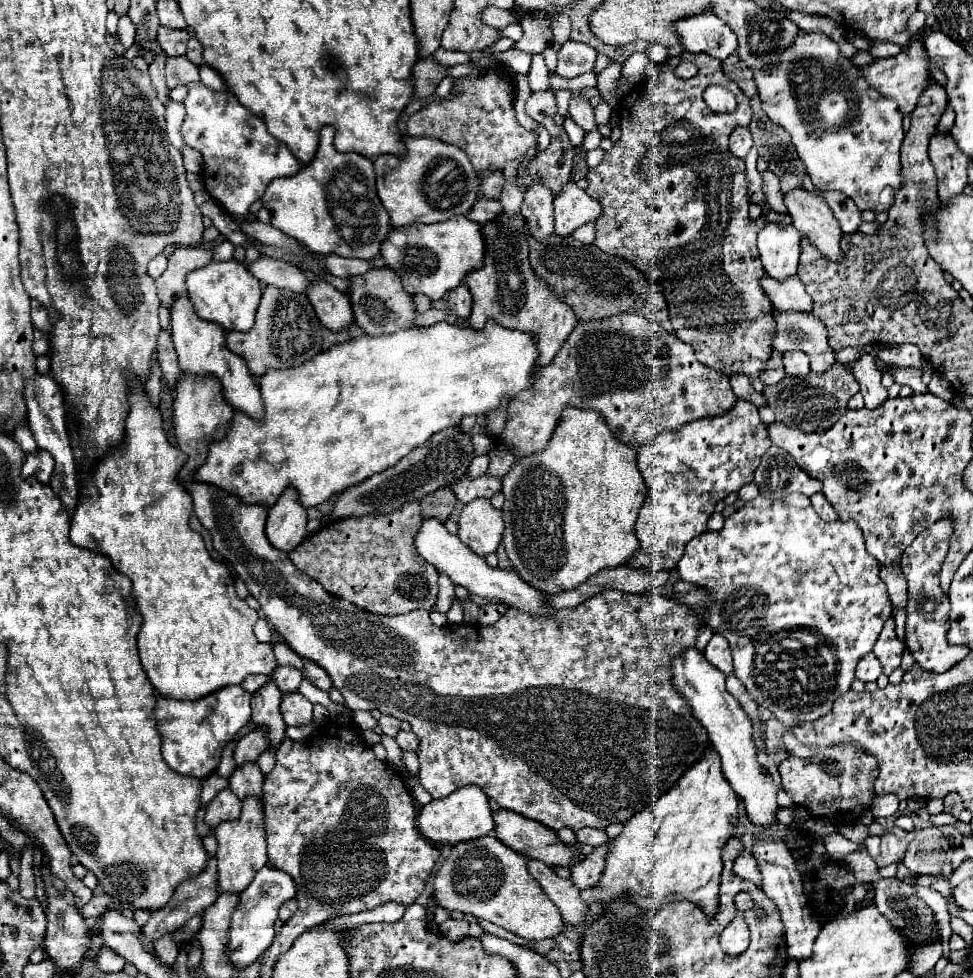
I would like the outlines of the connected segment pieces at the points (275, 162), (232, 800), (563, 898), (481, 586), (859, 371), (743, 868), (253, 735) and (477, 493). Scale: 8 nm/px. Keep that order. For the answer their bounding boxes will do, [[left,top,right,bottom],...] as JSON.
[[180,82,300,220],[206,790,242,828],[528,860,588,926],[414,518,552,614],[850,354,888,408],[736,852,762,888],[234,728,268,766],[450,474,502,504]]

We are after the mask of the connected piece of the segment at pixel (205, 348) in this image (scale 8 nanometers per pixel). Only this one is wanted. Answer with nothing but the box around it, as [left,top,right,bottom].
[170,294,264,420]

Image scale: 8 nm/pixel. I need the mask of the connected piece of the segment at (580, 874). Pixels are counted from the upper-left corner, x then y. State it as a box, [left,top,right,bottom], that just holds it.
[570,846,606,890]

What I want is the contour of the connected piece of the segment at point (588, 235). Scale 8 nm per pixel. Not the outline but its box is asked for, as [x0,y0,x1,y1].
[572,222,596,245]

